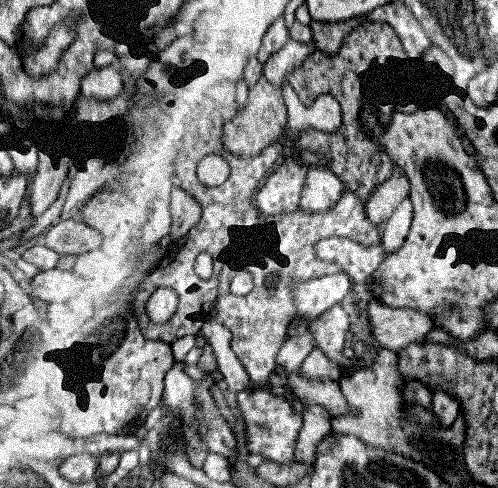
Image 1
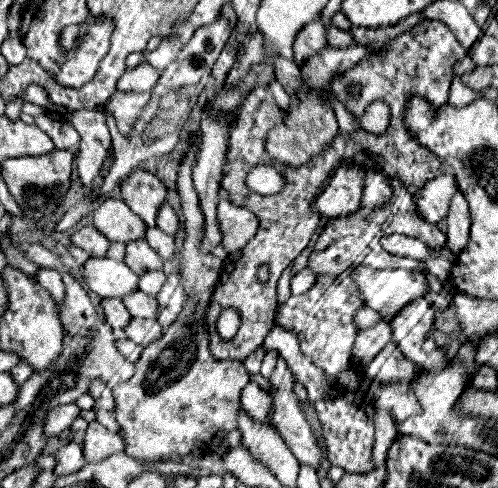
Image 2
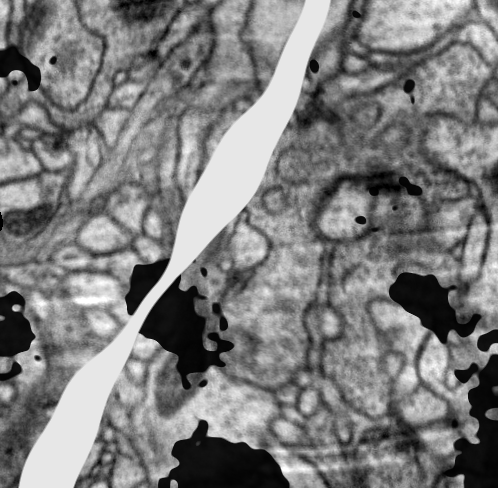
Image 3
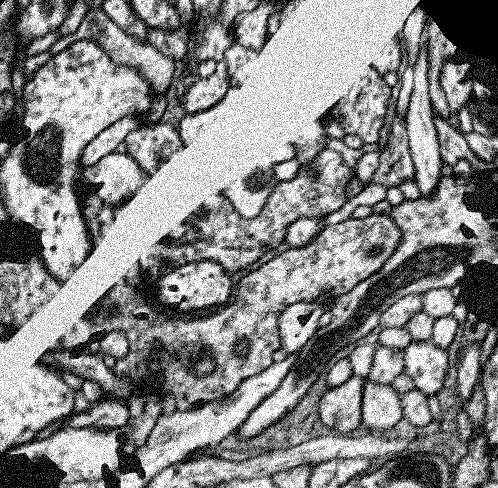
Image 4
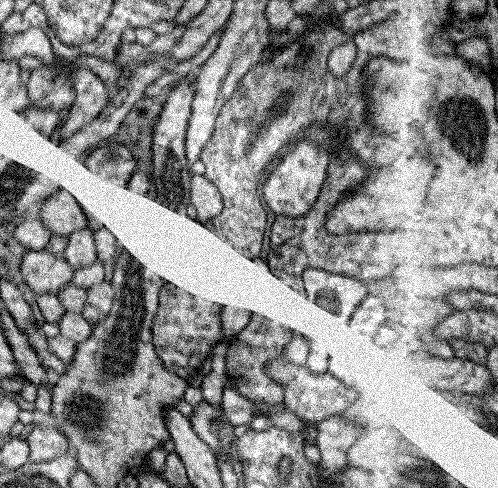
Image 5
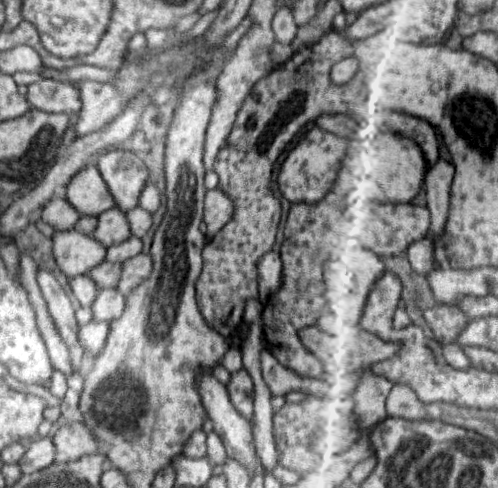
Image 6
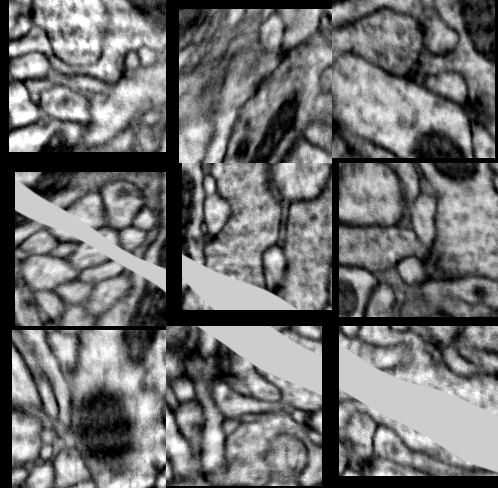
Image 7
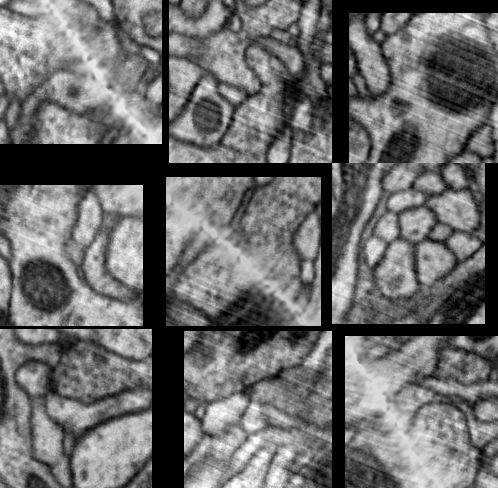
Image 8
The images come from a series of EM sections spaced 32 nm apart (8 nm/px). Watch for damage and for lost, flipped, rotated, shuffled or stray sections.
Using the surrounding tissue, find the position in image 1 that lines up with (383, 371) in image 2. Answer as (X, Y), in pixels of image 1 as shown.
(310, 374)

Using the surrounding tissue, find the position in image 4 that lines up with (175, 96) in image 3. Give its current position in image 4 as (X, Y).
(224, 453)

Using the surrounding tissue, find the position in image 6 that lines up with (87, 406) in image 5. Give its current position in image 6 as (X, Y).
(121, 395)

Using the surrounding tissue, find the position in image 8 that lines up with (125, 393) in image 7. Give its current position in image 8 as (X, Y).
(428, 101)

